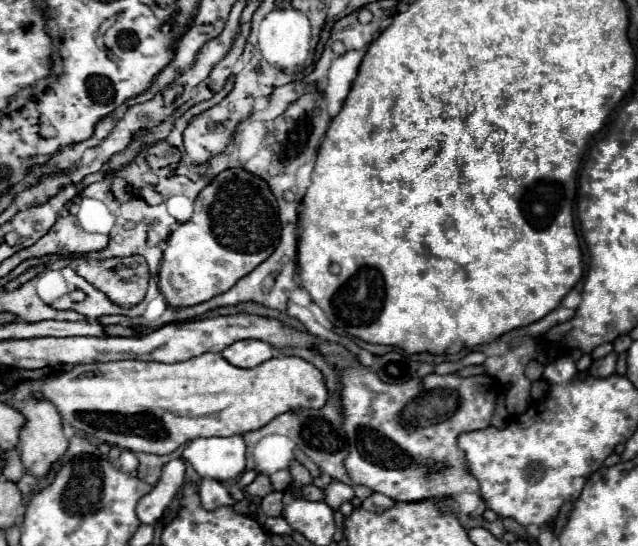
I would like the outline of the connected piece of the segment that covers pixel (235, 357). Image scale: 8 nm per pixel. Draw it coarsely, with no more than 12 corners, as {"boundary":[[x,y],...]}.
{"boundary":[[238,340],[222,356],[238,368],[274,358],[262,340]]}

